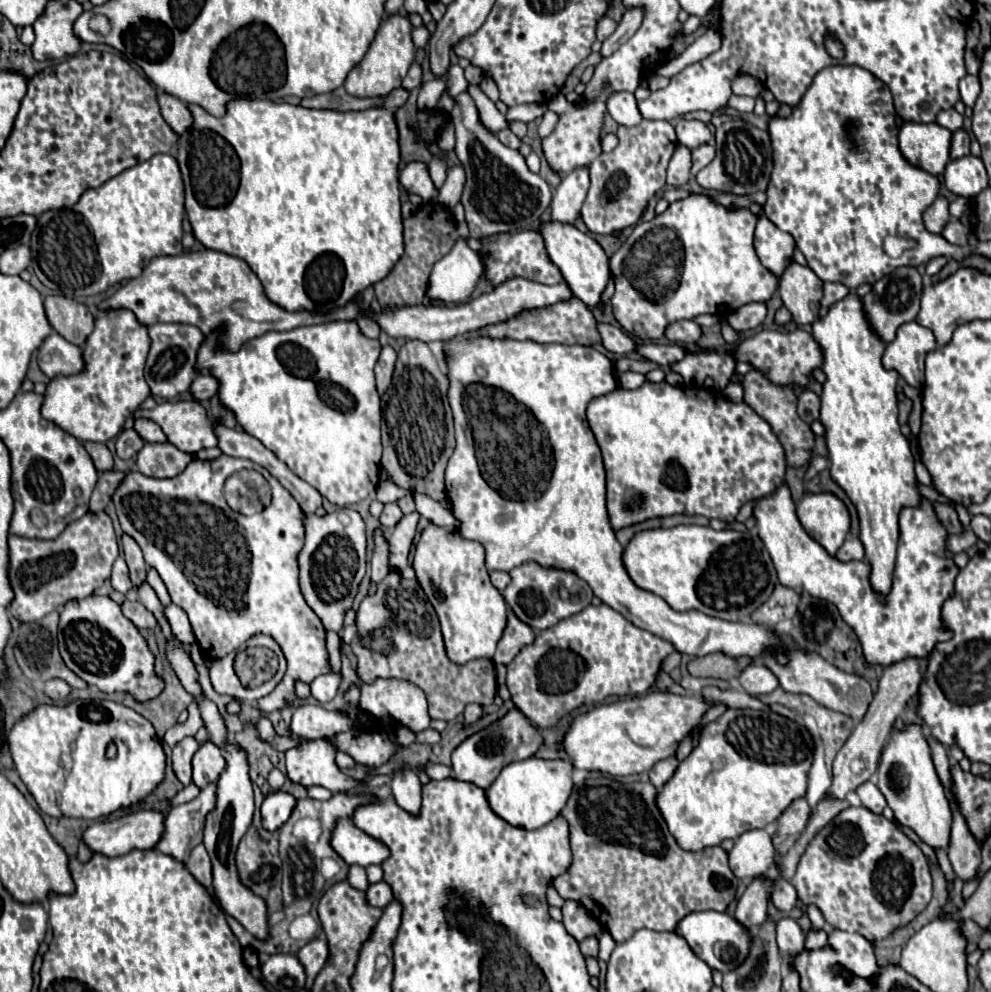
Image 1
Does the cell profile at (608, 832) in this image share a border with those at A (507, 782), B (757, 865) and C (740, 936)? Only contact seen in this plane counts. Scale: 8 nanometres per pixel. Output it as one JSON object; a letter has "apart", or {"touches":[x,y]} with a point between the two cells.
{"A":{"touches":[567,799]},"B":{"touches":[731,868]},"C":{"touches":[699,911]}}

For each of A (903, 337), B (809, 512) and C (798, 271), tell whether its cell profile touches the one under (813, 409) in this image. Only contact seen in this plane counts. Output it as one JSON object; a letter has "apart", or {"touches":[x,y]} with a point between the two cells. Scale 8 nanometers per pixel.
{"A":"apart","B":"apart","C":"apart"}

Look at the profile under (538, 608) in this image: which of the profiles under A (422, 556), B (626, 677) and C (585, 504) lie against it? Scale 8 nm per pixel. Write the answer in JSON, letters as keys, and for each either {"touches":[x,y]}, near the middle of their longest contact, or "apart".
{"A":{"touches":[505,600]},"B":{"touches":[563,619]},"C":{"touches":[557,568]}}

